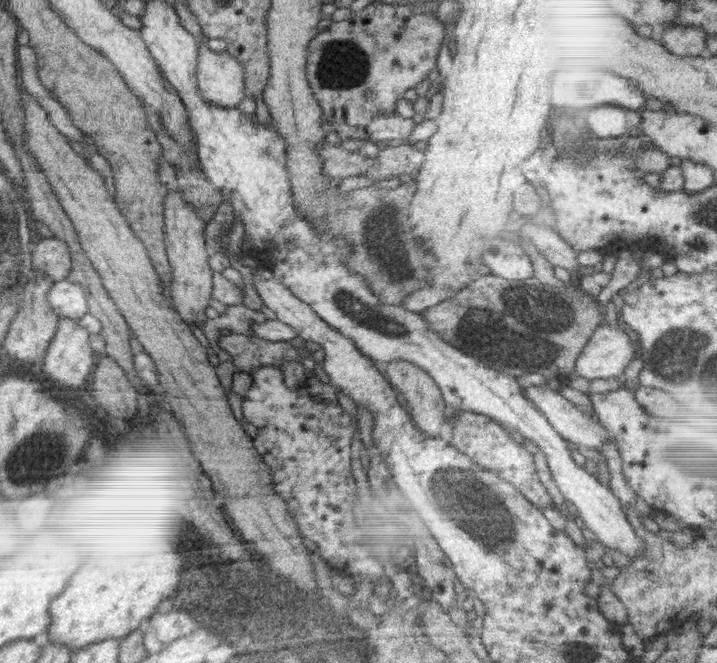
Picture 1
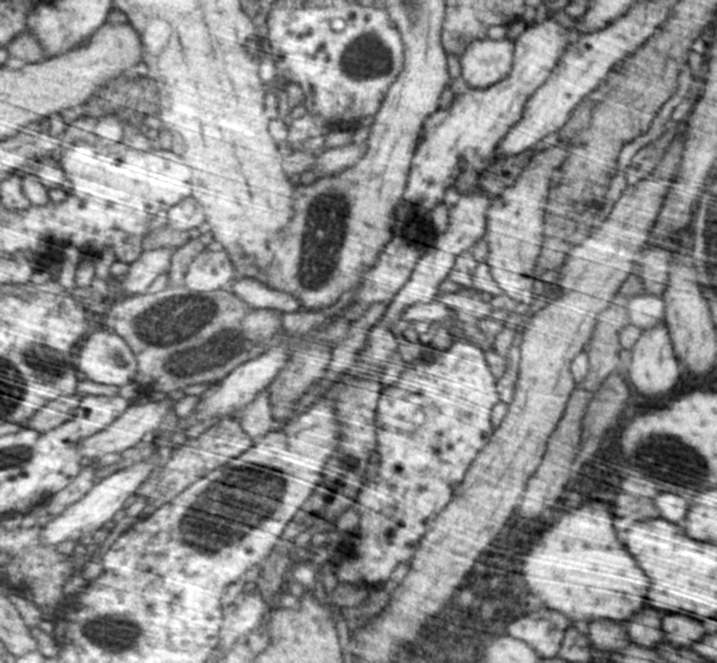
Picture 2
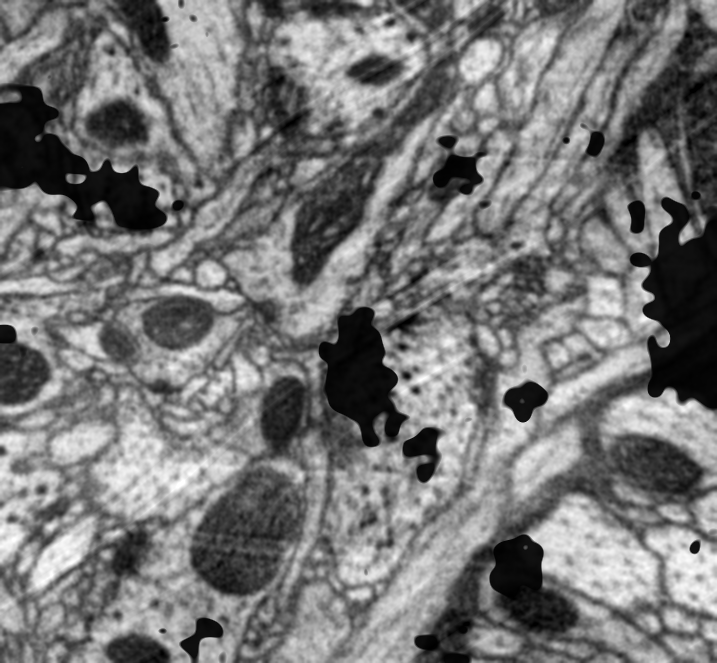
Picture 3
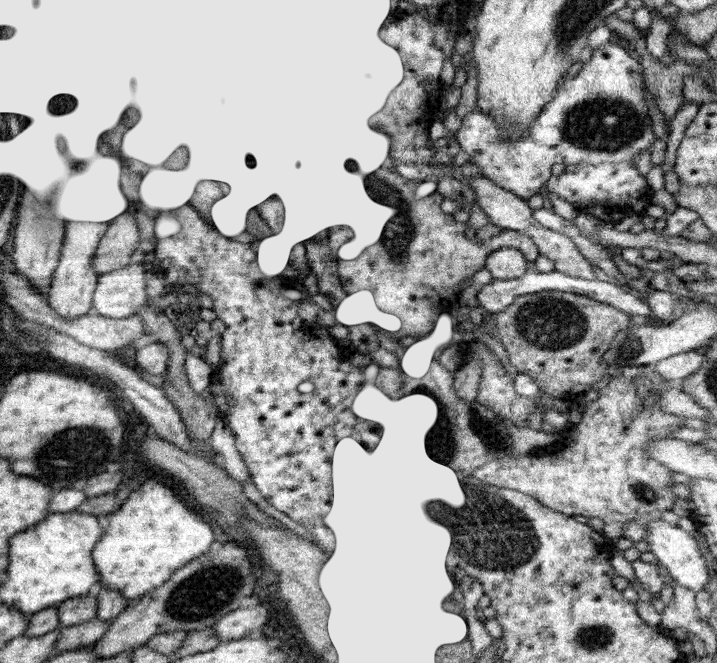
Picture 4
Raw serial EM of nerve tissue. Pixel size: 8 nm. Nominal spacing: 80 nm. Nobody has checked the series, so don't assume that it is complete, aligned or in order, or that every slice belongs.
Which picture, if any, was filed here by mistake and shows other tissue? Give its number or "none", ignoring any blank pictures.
none

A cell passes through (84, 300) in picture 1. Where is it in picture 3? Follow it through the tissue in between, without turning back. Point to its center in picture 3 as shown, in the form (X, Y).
(603, 294)

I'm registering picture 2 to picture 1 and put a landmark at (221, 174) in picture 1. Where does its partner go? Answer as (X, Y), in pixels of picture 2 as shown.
(480, 157)

